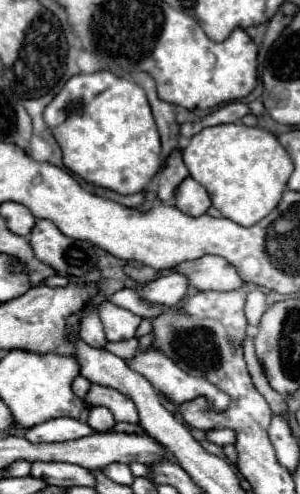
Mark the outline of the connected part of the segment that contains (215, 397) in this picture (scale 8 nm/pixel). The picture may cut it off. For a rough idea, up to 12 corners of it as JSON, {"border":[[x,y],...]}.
{"border":[[154,345],[126,363],[176,405],[200,393],[210,409],[230,397],[206,377],[182,371]]}

